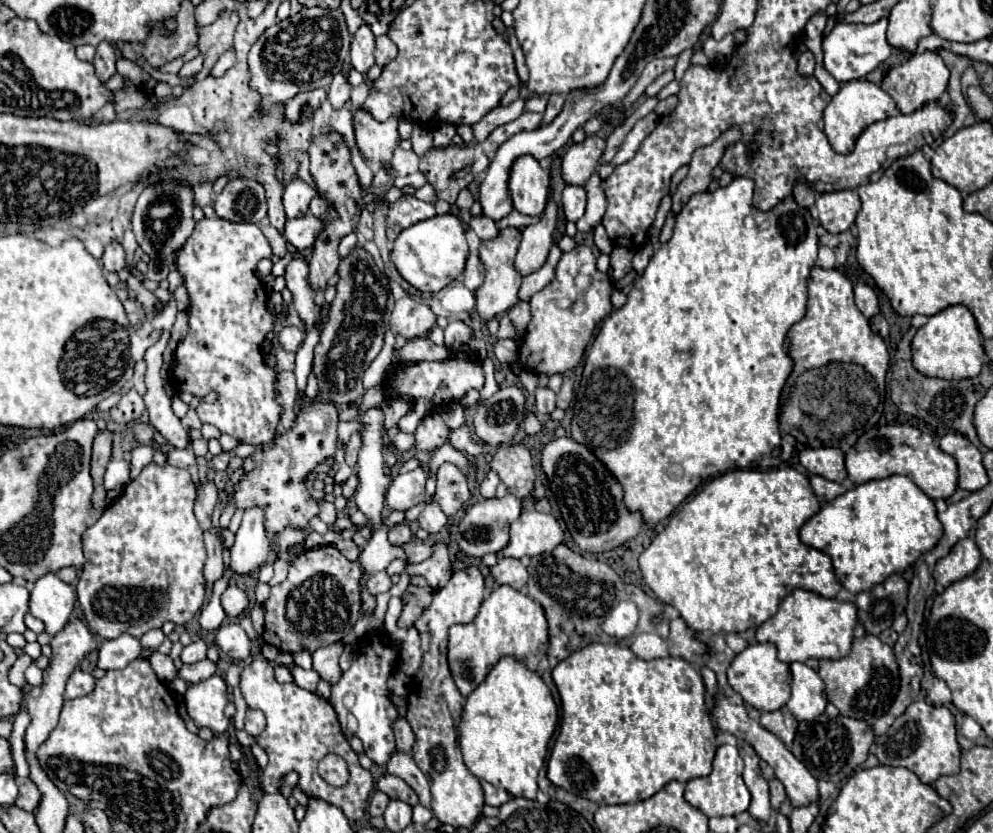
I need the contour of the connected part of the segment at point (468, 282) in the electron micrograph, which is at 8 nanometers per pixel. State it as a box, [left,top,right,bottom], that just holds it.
[462,255,484,293]

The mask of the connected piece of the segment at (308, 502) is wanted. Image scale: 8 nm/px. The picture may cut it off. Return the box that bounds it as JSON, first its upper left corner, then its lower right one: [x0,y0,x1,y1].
[236,399,338,535]

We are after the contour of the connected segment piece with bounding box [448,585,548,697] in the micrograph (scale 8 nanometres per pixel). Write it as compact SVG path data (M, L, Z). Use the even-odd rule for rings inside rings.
M500 585L482 603L480 613L472 623L454 625L450 629L448 643L448 665L452 679L460 693L470 695L498 663L500 657L512 655L524 659L530 669L536 669L546 653L548 643L548 623L540 603L532 601L528 595L512 589L510 585Z

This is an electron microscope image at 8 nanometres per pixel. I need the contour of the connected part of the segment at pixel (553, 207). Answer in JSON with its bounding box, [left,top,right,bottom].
[516,201,558,275]

